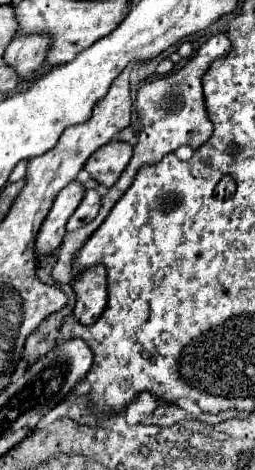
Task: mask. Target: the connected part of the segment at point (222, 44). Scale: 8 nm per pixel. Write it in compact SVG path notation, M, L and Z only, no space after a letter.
M216 34L212 36L210 40L206 40L196 52L194 56L190 58L190 62L180 68L178 72L174 74L166 74L166 76L160 76L156 80L150 80L150 82L144 82L140 88L138 88L138 94L136 94L136 116L140 120L140 130L136 134L138 142L134 146L134 156L130 160L130 164L126 166L126 170L122 172L122 176L118 178L118 182L108 190L108 194L102 196L102 206L98 210L98 216L96 220L92 220L90 224L86 224L84 228L80 230L74 230L74 232L68 232L60 244L60 254L58 254L58 262L54 264L54 270L52 270L52 278L58 282L58 284L70 284L74 274L72 274L72 256L80 250L80 246L86 242L86 238L104 222L104 218L108 216L110 208L118 202L118 198L130 188L136 172L140 166L144 164L156 164L158 160L162 160L166 154L174 152L178 146L182 144L190 144L194 150L200 148L204 142L208 142L208 138L212 136L212 122L206 114L206 108L204 108L204 98L202 98L202 76L204 72L208 70L208 66L212 64L212 60L216 58L222 58L226 52L230 50L230 42L224 34Z

